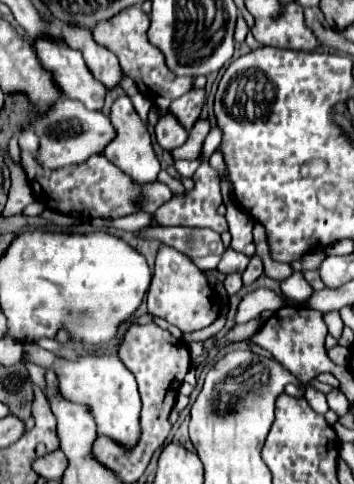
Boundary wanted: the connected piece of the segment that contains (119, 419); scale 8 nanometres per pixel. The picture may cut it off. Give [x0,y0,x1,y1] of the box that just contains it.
[23,344,140,448]

